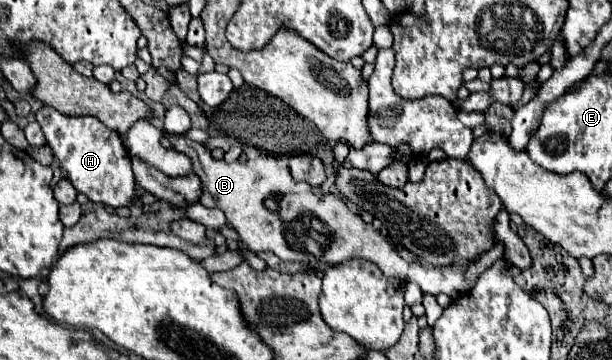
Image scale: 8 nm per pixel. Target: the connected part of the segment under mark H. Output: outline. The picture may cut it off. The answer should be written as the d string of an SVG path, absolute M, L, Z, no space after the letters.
M50 105L36 111L36 121L42 127L54 157L60 161L60 167L66 171L68 181L78 189L78 193L84 193L90 201L108 205L112 209L128 207L132 203L136 189L132 161L122 137L116 131L108 129L94 117L68 117Z

